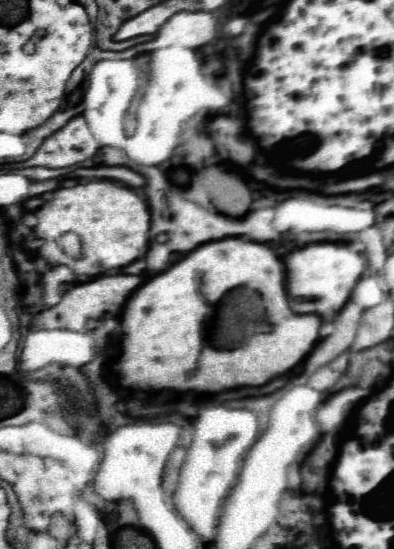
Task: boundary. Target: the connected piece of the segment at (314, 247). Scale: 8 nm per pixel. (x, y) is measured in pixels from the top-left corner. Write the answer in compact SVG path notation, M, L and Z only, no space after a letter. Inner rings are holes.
M310 243L300 249L294 249L284 257L284 263L290 271L288 295L292 299L308 299L308 301L322 301L334 307L334 315L346 303L350 291L356 285L356 277L360 279L366 259L362 253L354 251L348 243Z

